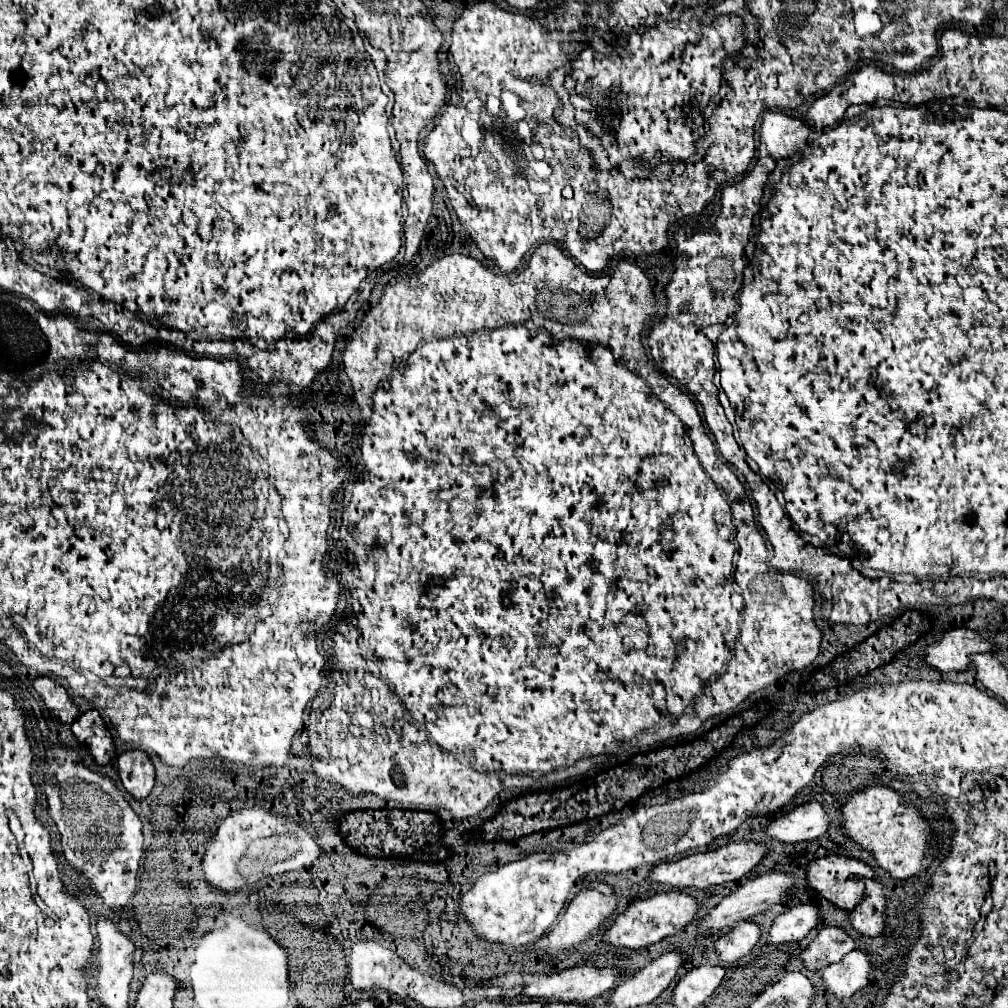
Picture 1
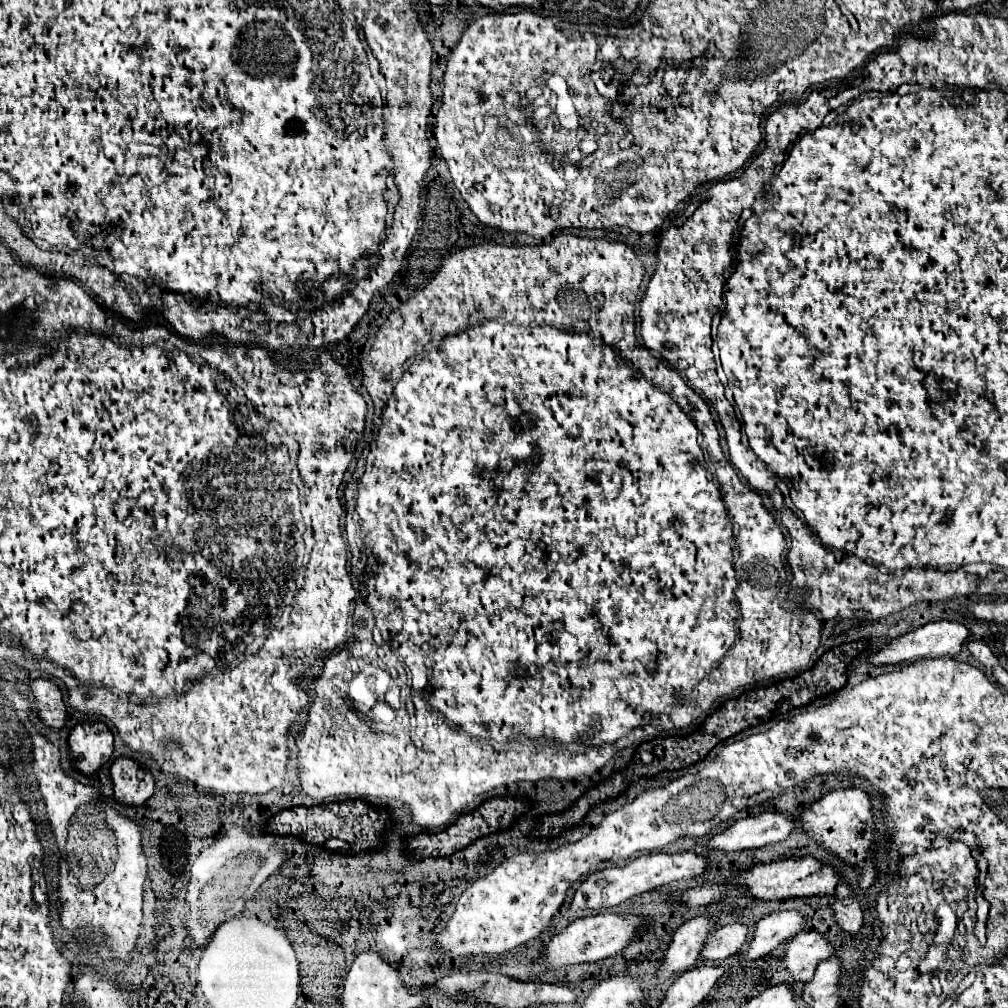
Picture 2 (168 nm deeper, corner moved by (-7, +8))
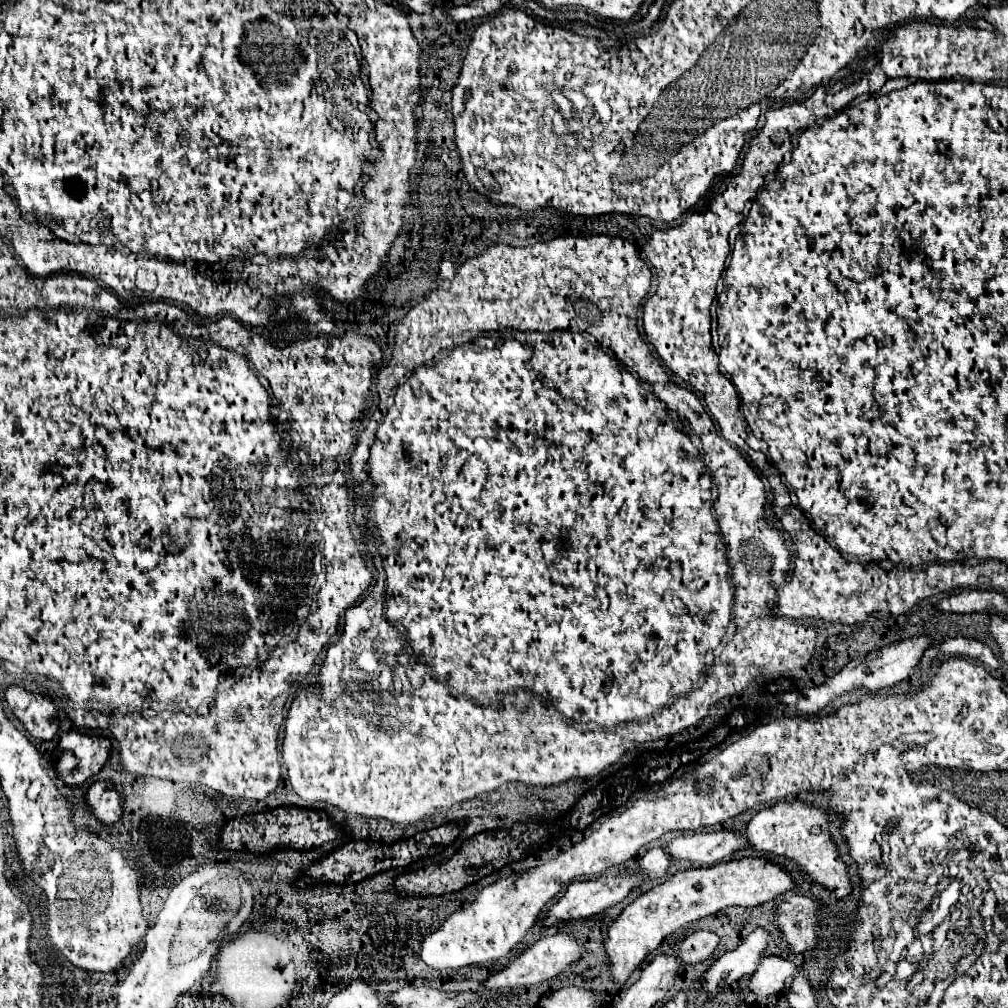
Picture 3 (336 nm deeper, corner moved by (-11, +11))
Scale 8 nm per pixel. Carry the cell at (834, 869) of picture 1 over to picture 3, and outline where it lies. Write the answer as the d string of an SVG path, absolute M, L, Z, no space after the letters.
M743 857L733 861L723 861L711 867L695 867L681 871L667 879L661 885L655 885L633 903L629 903L623 913L615 919L603 943L607 947L607 955L611 961L611 975L625 983L635 967L655 951L663 939L681 927L689 925L691 921L699 921L707 915L713 915L725 907L741 905L741 907L755 907L783 895L795 887L795 879L791 873L775 861L763 857Z

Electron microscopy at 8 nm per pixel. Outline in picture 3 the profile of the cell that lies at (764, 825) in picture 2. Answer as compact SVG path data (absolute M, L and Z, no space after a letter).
M705 831L695 835L679 835L665 845L665 851L675 859L685 859L695 865L713 865L731 857L739 849L749 849L747 831Z

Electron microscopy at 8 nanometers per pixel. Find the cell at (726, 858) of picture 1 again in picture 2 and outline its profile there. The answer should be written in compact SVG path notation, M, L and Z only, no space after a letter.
M681 852L681 854L645 854L635 858L633 862L625 864L625 866L613 866L613 868L605 868L599 872L593 872L577 890L575 896L571 900L571 910L603 910L609 906L617 906L629 898L633 898L635 894L643 894L649 892L653 888L659 888L663 884L675 882L675 880L689 880L695 876L701 876L707 868L707 860L693 854L693 852Z

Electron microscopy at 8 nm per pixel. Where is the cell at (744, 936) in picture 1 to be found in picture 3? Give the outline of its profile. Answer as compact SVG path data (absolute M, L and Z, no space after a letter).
M695 931L695 933L687 935L681 941L679 955L687 963L703 963L703 961L707 961L709 957L715 955L719 943L721 943L721 937L717 933L713 933L713 931Z

